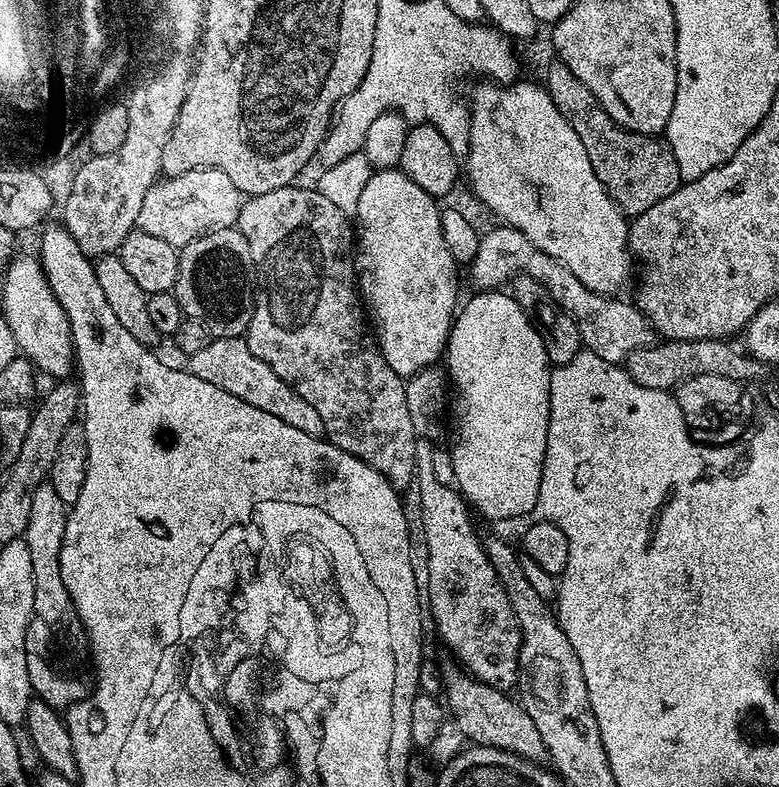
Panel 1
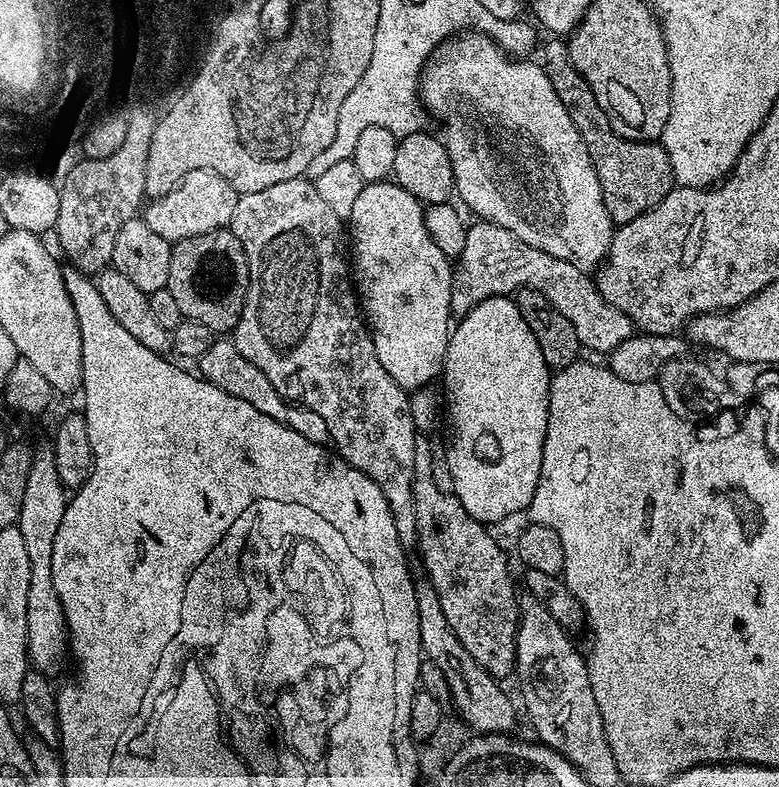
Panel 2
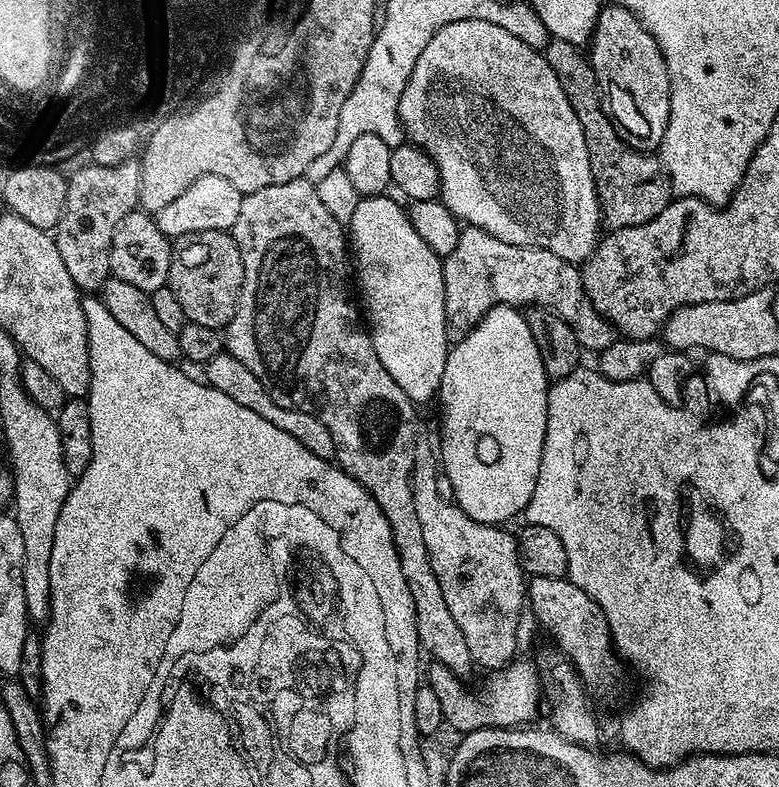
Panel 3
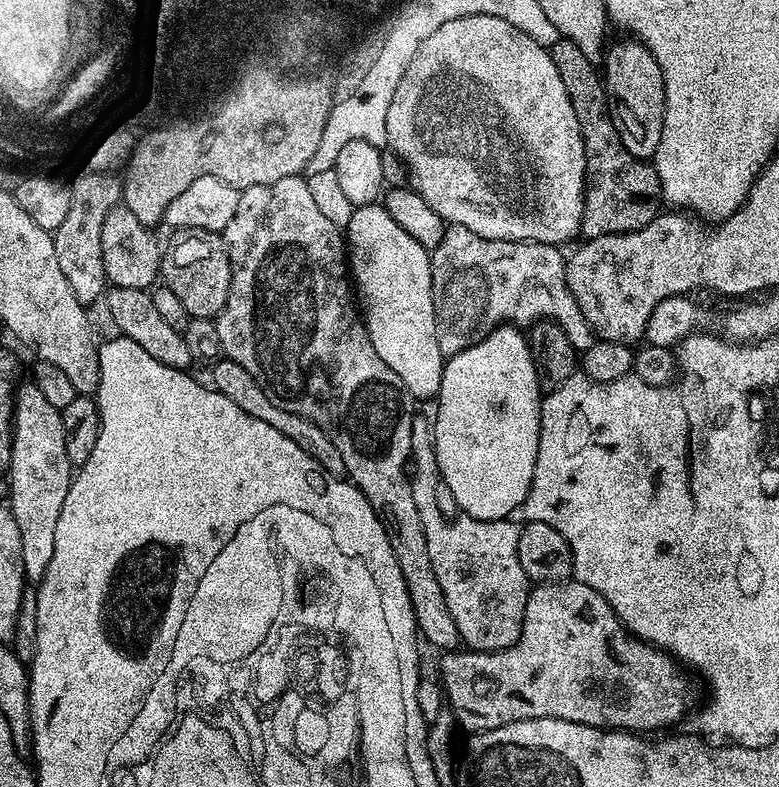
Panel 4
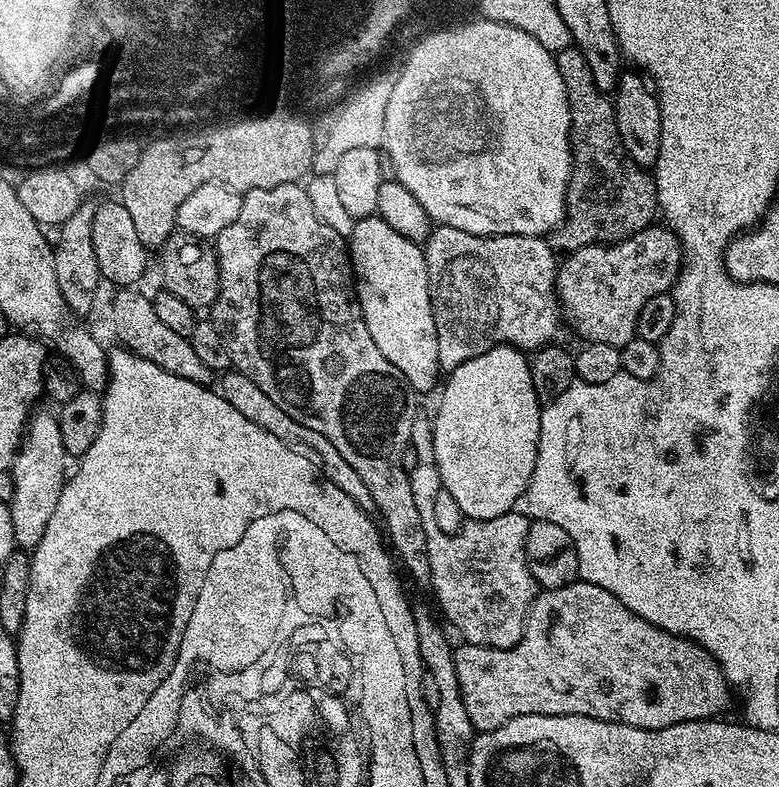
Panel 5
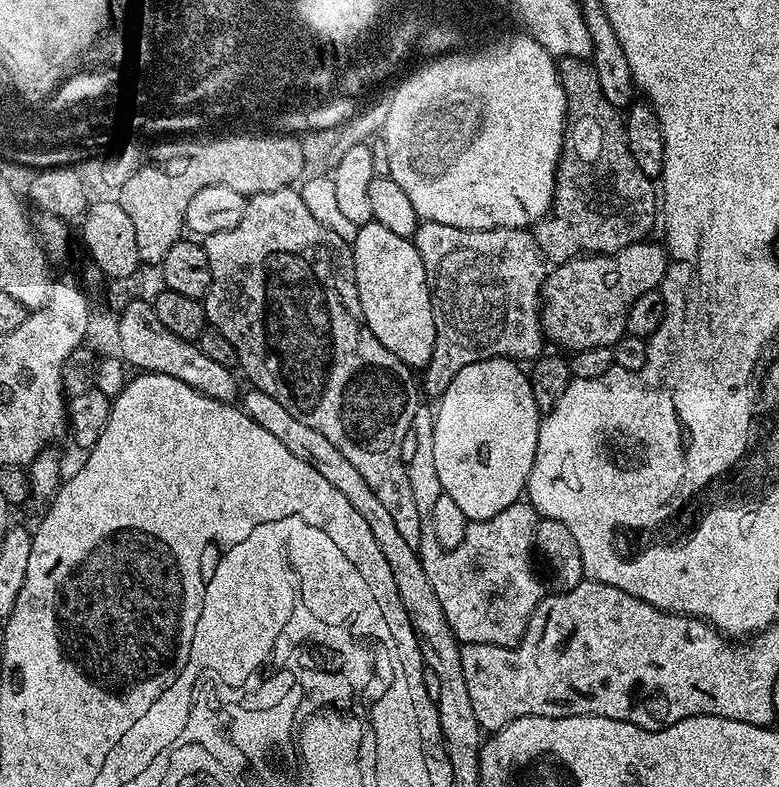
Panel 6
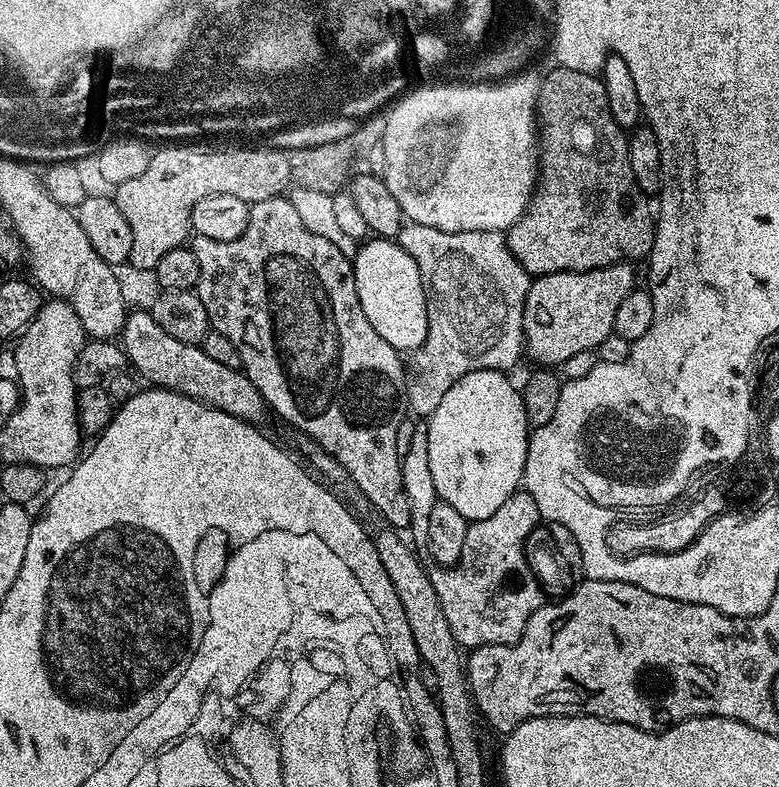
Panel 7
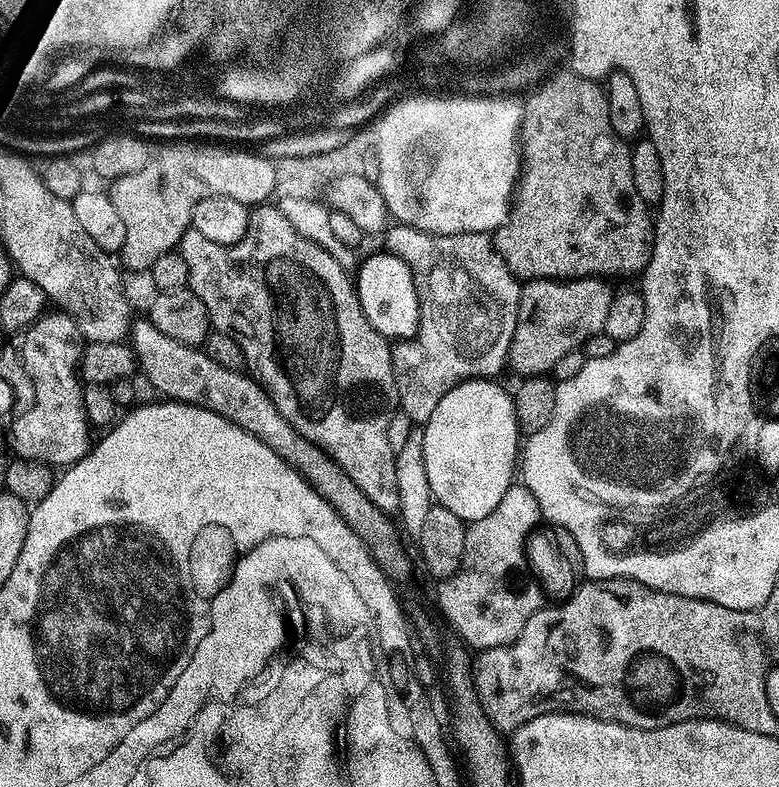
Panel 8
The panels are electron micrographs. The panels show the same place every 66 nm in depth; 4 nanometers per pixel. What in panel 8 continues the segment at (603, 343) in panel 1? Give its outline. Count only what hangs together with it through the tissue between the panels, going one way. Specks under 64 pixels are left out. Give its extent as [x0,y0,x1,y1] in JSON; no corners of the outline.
[382,222,522,426]

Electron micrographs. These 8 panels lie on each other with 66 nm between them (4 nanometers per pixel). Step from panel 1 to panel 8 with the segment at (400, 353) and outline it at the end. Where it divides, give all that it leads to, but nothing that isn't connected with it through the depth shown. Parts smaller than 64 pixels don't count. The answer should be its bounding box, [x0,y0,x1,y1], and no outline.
[354,250,420,342]

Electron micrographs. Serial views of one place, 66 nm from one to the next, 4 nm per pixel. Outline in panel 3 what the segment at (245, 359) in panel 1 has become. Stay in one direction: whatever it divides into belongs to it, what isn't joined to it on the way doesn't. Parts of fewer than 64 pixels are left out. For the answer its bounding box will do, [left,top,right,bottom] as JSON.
[206,350,335,460]

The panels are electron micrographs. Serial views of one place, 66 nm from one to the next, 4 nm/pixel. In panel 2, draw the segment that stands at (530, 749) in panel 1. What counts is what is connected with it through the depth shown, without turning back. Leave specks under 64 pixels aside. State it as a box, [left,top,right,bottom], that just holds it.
[416,579,516,734]

